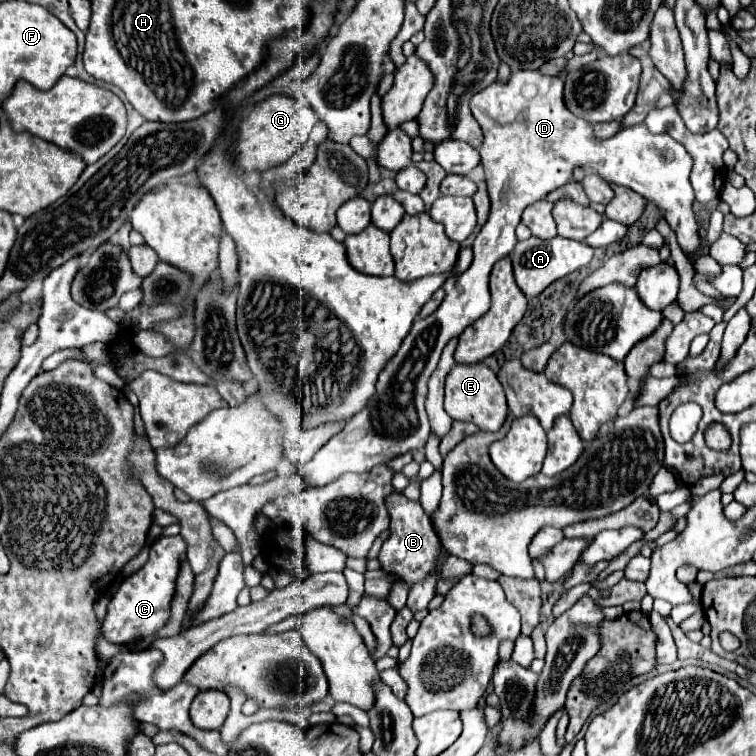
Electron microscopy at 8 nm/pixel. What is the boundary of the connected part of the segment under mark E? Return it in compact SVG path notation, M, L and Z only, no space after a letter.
M484 363L474 365L454 365L454 369L446 377L446 393L444 393L444 409L456 421L470 421L478 425L482 431L498 431L508 415L504 389Z

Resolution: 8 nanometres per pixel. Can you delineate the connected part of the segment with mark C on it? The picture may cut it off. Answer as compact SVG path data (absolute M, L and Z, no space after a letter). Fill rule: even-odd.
M180 535L160 537L152 545L148 563L138 573L130 575L110 601L110 609L106 613L104 627L102 627L104 637L110 643L124 645L140 637L152 637L168 623L170 601L174 597L176 577L184 559L186 559L186 541Z

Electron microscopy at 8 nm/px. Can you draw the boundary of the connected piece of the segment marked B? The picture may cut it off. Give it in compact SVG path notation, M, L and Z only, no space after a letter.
M394 493L388 497L388 511L390 511L390 539L382 545L380 551L380 563L382 571L386 573L398 573L402 579L410 585L416 581L422 581L428 577L428 573L434 569L438 553L440 553L440 541L436 531L432 529L432 523L428 515L424 513L422 505L418 501L406 499L402 493Z

